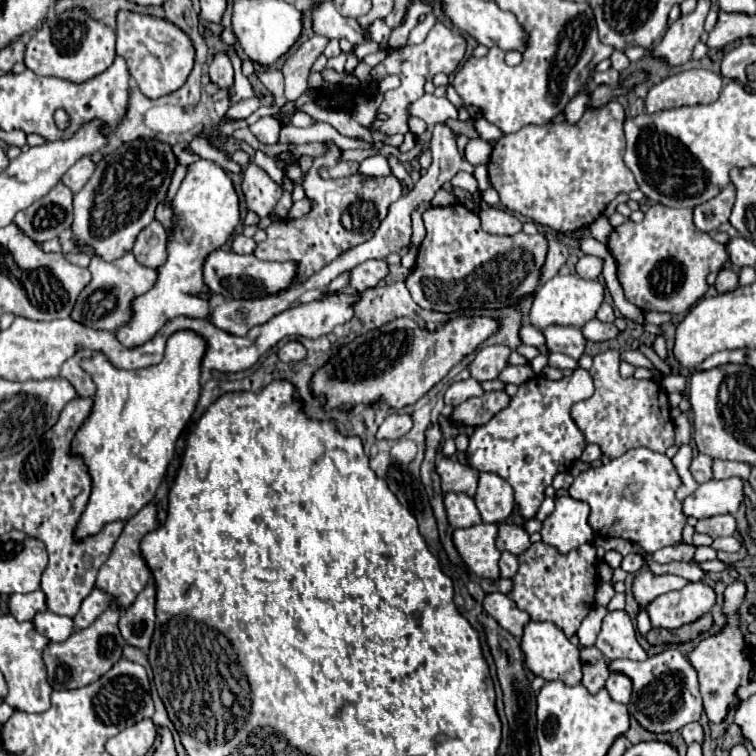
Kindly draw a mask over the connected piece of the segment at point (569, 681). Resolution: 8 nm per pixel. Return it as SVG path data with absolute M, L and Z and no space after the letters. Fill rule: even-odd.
M530 621L524 627L524 635L520 641L520 649L524 653L524 661L528 669L546 681L560 679L566 685L578 685L582 679L582 667L580 667L580 651L576 645L568 641L568 637L554 625L554 623L538 623Z

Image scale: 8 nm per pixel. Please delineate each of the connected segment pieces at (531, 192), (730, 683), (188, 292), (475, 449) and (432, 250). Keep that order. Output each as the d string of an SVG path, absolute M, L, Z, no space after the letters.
M608 101L602 107L586 109L584 117L574 125L564 121L546 125L526 125L518 133L502 135L494 145L488 163L488 177L492 187L500 193L500 205L524 217L530 217L532 221L546 225L558 233L588 227L596 217L604 213L606 205L618 193L630 193L638 189L632 171L624 165L622 159L626 149L622 121L624 121L622 105L618 101Z
M734 581L730 587L726 587L724 593L724 613L728 617L728 627L720 631L714 637L708 637L698 643L698 647L688 655L688 661L698 673L700 693L704 699L704 711L710 719L710 723L720 723L726 717L726 709L730 703L736 701L736 689L740 685L748 683L750 673L750 647L742 639L742 631L738 627L738 607L746 595L746 585L742 581Z
M200 159L188 167L188 175L182 181L174 201L174 229L170 233L172 239L168 239L166 251L168 259L164 265L156 267L158 279L156 285L136 297L132 301L132 317L128 323L124 323L120 329L116 329L116 339L124 347L138 347L146 341L150 341L158 329L162 329L170 319L178 315L194 317L194 319L208 319L210 303L208 299L202 299L200 293L206 291L204 279L202 279L202 267L206 257L220 249L240 223L240 201L238 193L224 169L220 169L216 163Z
M576 369L570 377L550 381L544 375L536 375L518 387L518 393L510 399L510 405L496 413L488 423L474 427L466 449L466 461L476 471L496 473L506 479L514 489L514 501L524 521L532 519L542 501L544 491L552 485L556 473L564 473L572 467L586 447L582 431L570 417L570 407L578 401L592 397L594 385L586 369Z
M462 203L430 207L424 211L426 237L406 287L412 299L428 311L454 313L464 309L502 309L536 293L548 241L542 233L516 233L508 237L490 235L480 229L480 219Z

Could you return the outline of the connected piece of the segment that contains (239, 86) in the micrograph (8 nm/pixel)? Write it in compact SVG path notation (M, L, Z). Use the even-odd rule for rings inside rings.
M228 47L228 55L232 59L234 68L234 94L230 97L230 101L236 103L236 101L241 101L242 99L252 98L252 86L242 73L242 59L240 59L238 51L234 47Z

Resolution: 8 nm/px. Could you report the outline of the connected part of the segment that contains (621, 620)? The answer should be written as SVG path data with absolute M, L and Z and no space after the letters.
M608 611L602 621L602 631L598 633L596 647L606 659L638 659L648 657L646 651L636 641L634 625L626 611Z

